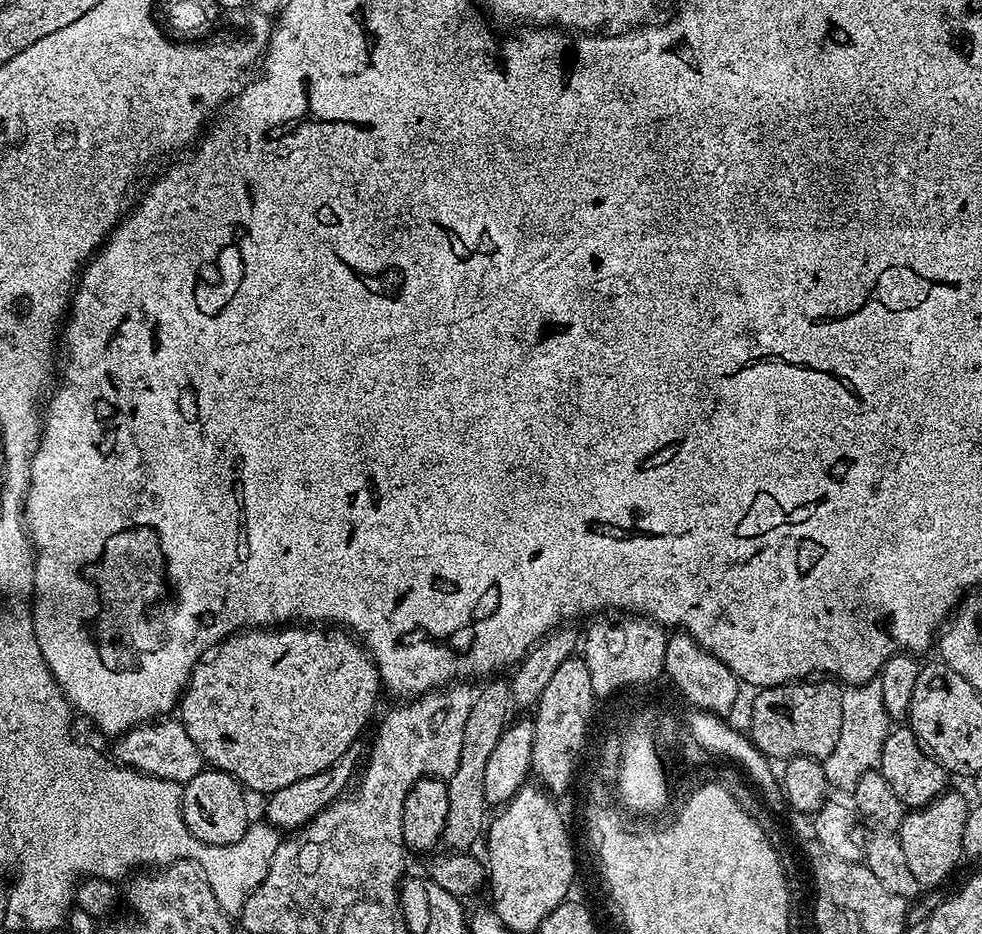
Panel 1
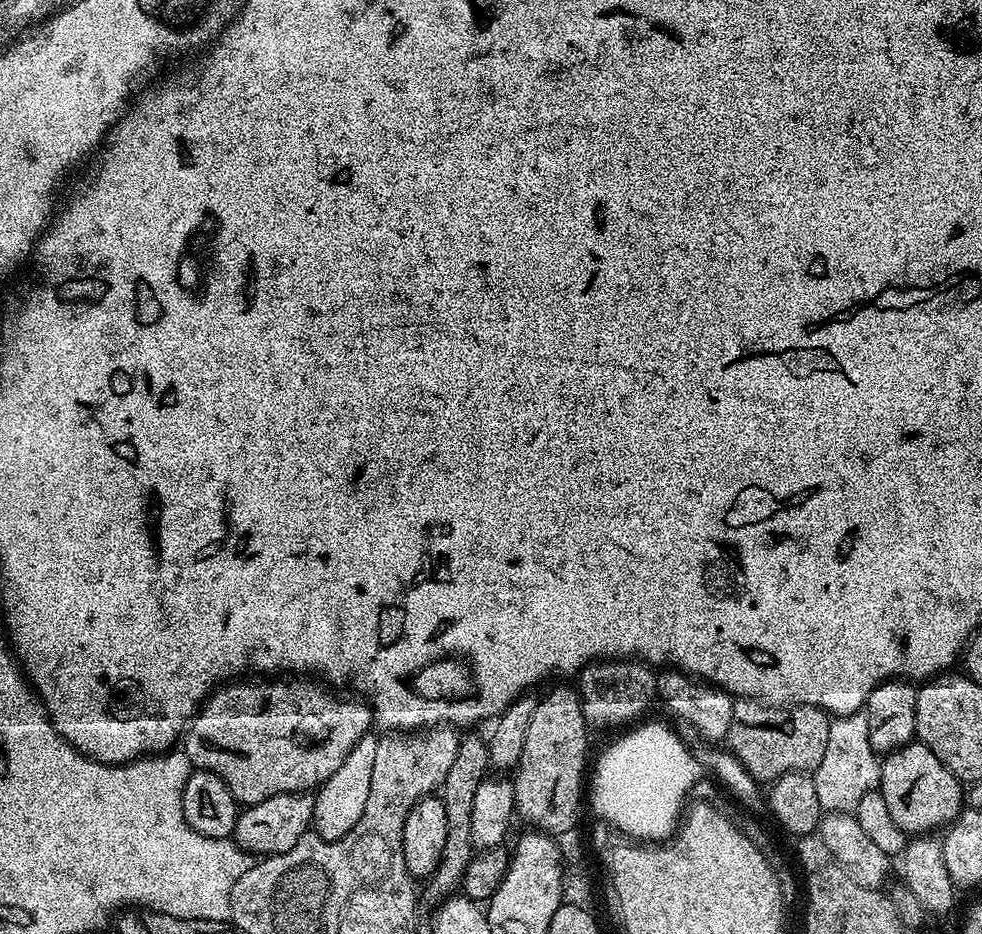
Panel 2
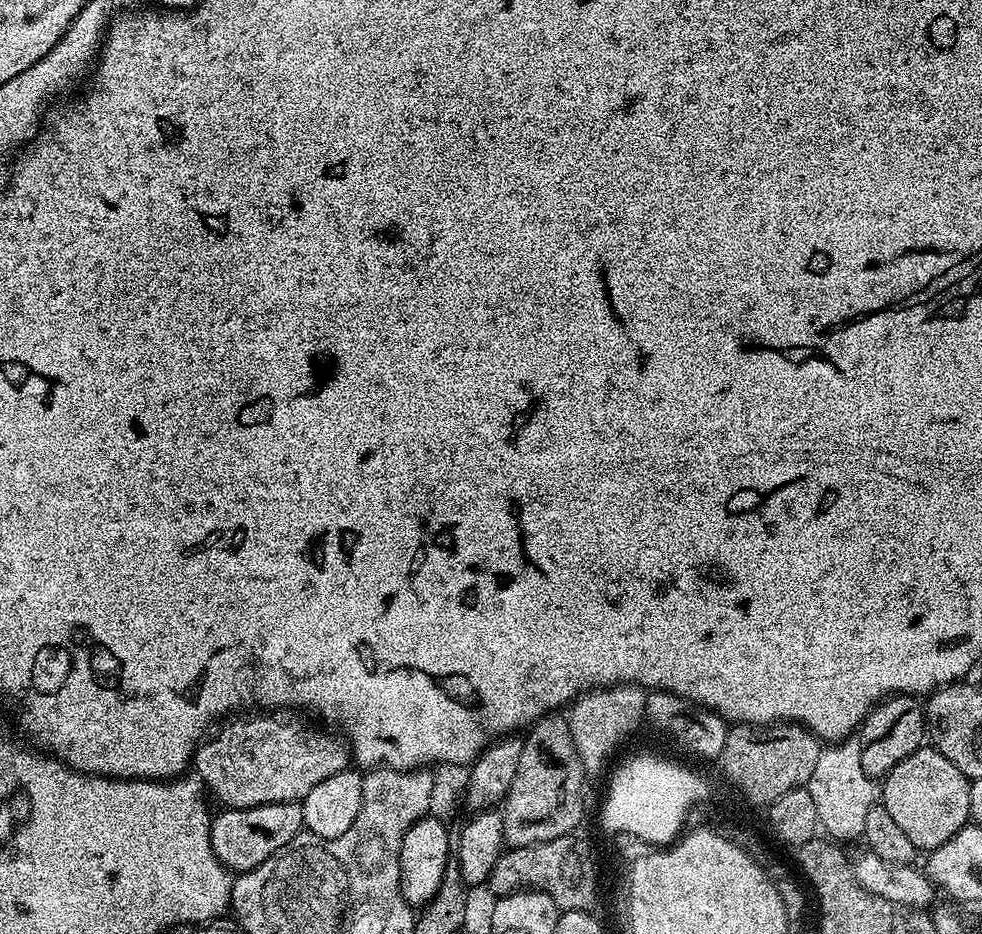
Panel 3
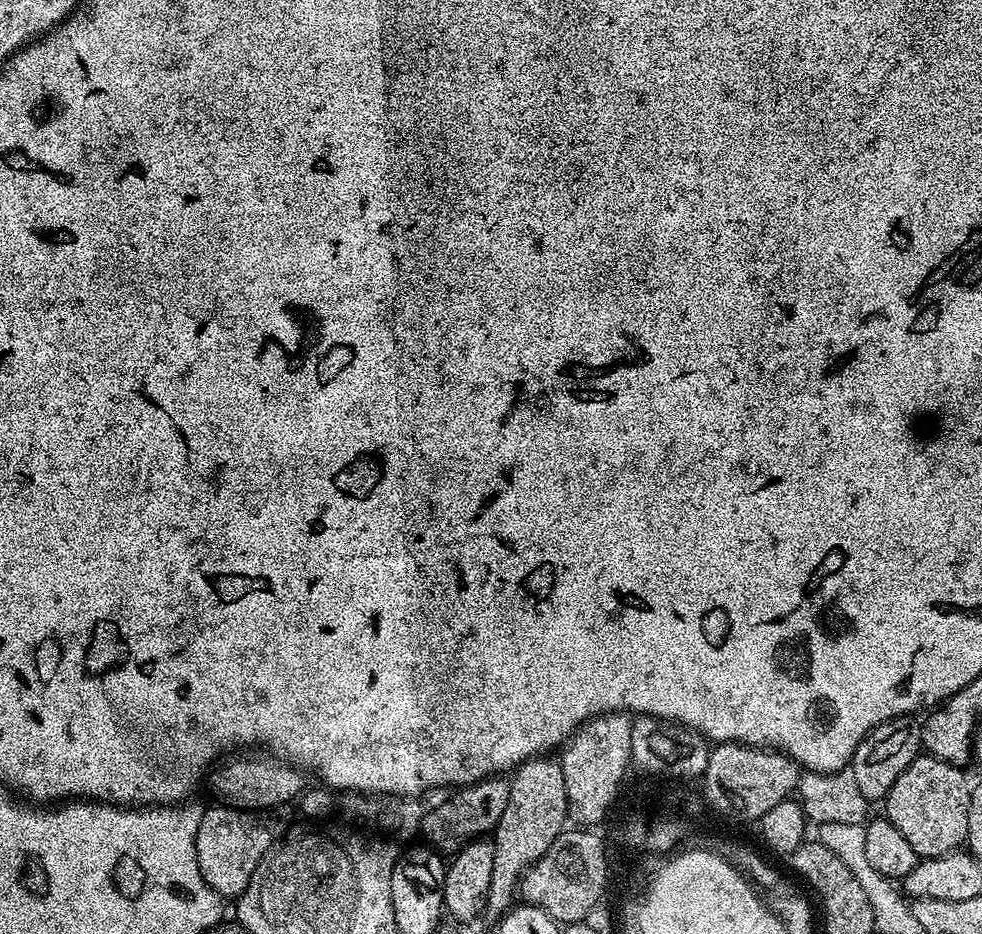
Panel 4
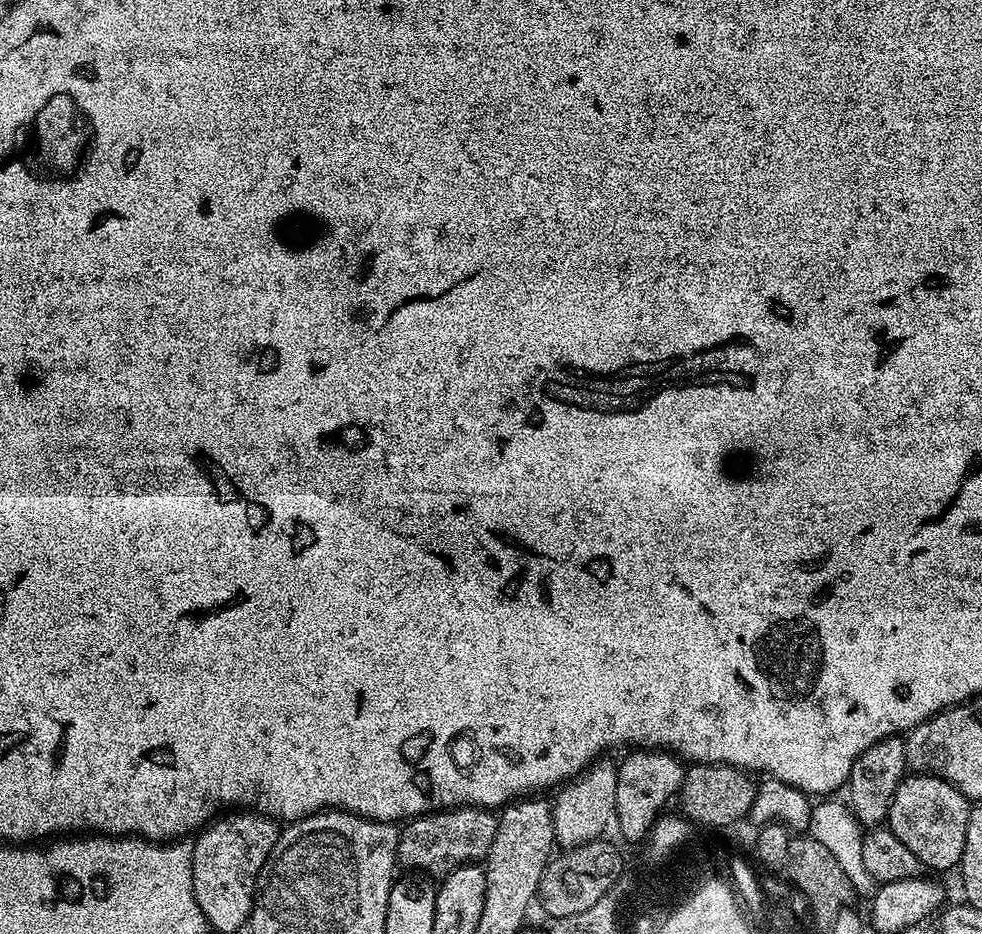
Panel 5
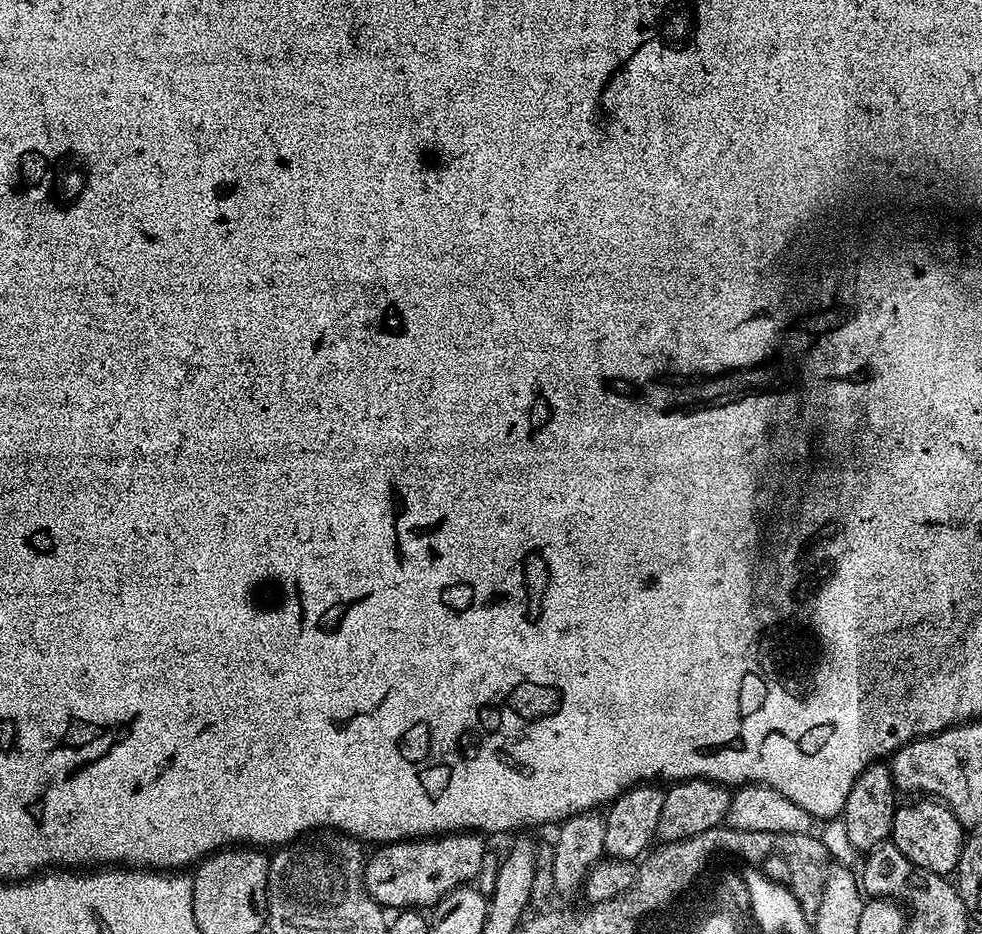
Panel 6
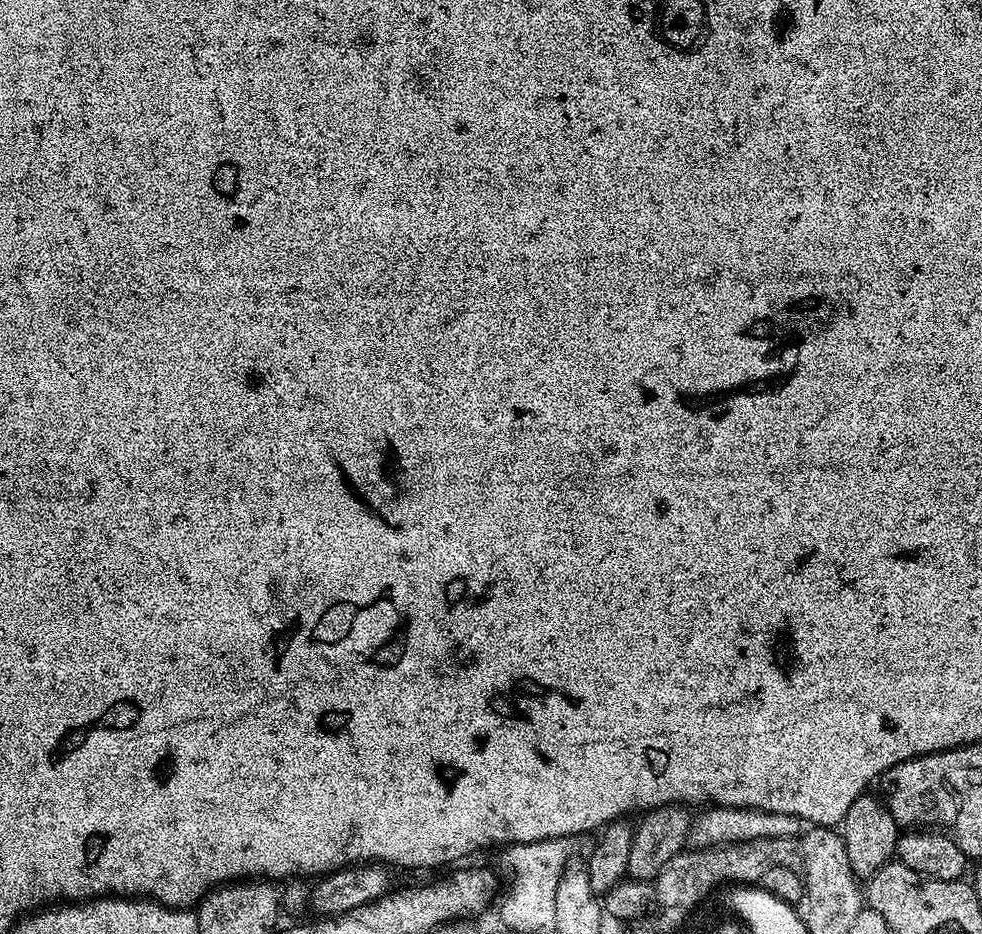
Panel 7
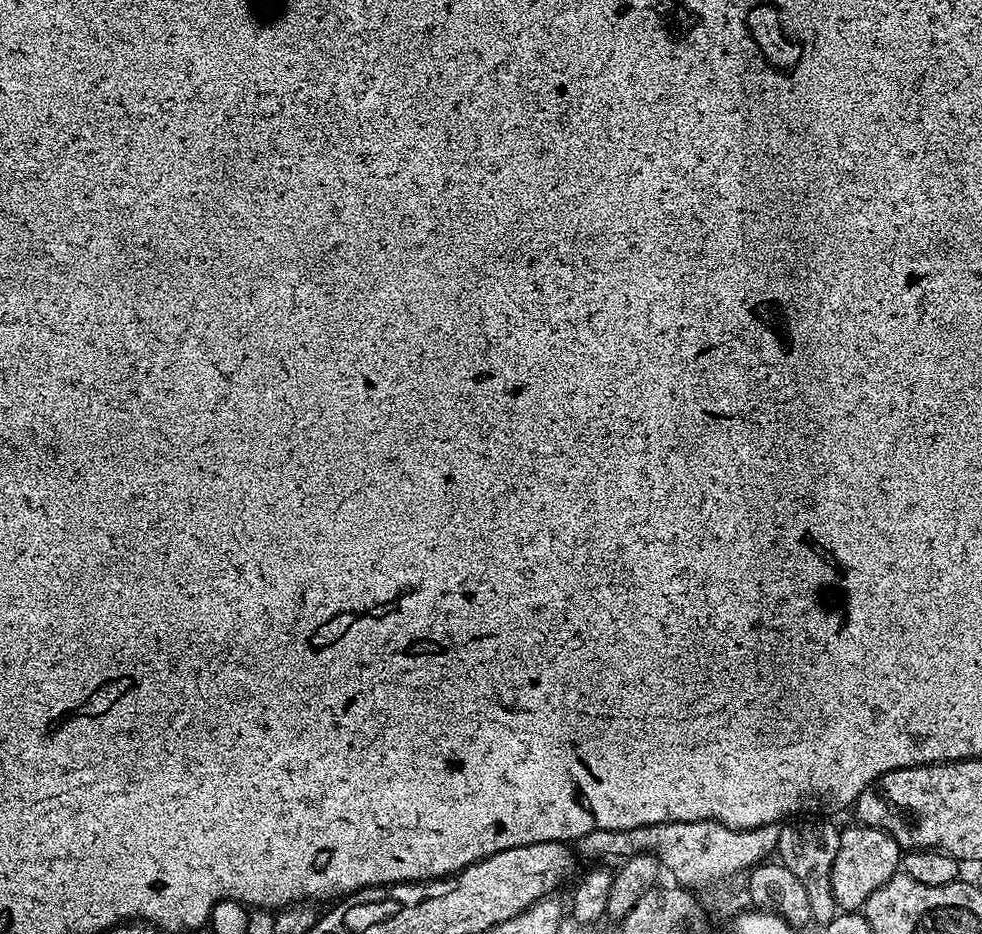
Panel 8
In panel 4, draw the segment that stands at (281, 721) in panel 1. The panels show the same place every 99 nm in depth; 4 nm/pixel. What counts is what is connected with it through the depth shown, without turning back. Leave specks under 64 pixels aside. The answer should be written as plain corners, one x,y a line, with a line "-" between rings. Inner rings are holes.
236,754
211,769
210,781
221,805
245,810
276,810
279,804
288,804
292,799
295,801
305,791
303,771
285,766
275,758
263,760
260,756
263,755

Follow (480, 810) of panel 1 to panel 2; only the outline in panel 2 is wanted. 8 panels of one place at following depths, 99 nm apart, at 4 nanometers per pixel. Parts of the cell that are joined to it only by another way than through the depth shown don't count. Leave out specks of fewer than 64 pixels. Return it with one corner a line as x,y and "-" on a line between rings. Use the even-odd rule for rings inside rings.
460,736
458,754
446,773
444,783
438,789
440,800
446,806
446,842
442,845
442,858
438,866
427,877
425,888
422,888
422,900
431,906
439,906
463,885
464,874
474,855
470,838
470,810
474,807
474,794
478,786
489,775
488,741
480,736

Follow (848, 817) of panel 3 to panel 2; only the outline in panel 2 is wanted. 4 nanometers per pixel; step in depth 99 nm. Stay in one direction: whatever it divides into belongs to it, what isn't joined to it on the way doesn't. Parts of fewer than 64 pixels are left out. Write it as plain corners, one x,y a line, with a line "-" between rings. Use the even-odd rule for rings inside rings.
867,713
835,717
826,742
825,757
812,773
818,802
823,811
852,812
864,794
879,787
881,761
870,746

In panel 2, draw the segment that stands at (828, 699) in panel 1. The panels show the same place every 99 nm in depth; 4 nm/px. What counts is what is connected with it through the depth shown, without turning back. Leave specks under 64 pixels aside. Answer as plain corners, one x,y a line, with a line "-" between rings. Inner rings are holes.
747,698
733,699
734,714
737,719
733,720
726,737
726,748
736,756
743,766
759,782
771,782
787,772
806,772
812,774
818,767
819,762
825,757
826,742
830,733
832,720
829,713
823,708
816,708
813,704
790,704
787,705
784,716
784,725
775,716
778,712
777,705
765,704
759,700

